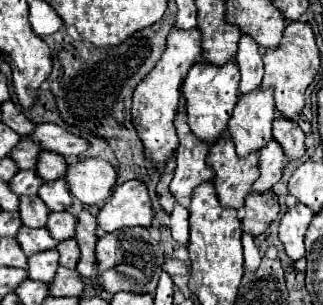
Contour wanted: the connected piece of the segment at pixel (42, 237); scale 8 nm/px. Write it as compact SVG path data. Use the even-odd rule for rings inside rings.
M20 227L20 233L16 235L16 241L20 249L24 249L24 255L30 257L34 253L40 253L44 249L54 249L58 243L56 239L50 237L50 233L42 229L30 229L30 227Z

